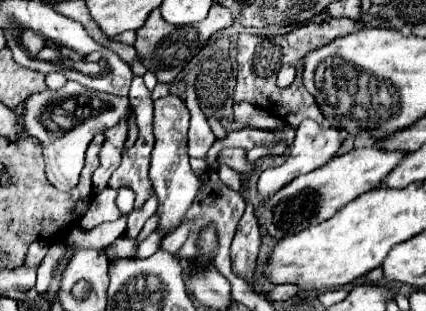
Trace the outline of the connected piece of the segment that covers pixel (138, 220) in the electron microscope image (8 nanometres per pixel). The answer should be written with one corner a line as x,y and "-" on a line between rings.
153,194
143,205
141,210
133,210
127,219
126,236
135,239
142,230
145,222
155,214
158,206
158,198

